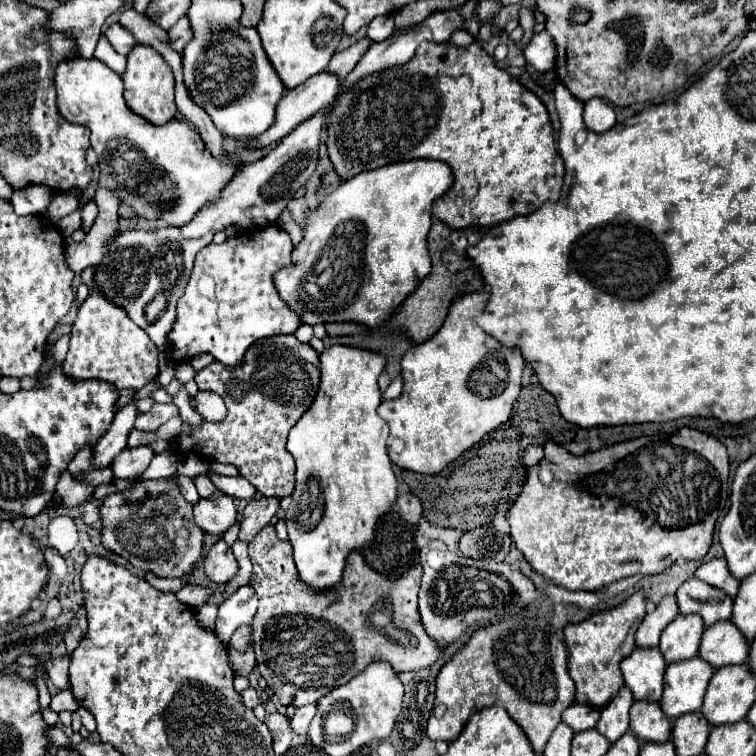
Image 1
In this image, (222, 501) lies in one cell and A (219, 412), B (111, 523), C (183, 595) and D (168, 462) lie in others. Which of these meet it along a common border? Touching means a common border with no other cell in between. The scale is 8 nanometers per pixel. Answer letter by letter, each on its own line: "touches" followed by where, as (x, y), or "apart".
A: apart
B: touches (196, 522)
C: apart
D: apart

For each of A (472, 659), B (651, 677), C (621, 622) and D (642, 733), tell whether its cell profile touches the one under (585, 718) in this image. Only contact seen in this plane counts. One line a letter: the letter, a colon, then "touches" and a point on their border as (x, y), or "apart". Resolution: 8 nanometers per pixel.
A: touches (564, 710)
B: apart
C: touches (587, 706)
D: apart

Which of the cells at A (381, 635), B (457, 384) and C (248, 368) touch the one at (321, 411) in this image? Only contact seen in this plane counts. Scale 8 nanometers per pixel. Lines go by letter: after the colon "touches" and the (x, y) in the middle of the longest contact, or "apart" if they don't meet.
A: touches (309, 583)
B: touches (388, 433)
C: touches (296, 422)

